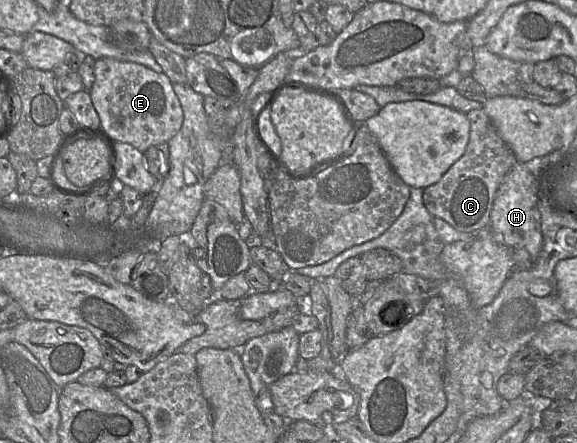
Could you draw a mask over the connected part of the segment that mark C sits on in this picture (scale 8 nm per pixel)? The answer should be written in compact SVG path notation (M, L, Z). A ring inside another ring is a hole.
M483 108L466 113L470 136L465 153L435 184L423 189L423 202L432 217L441 218L460 232L476 234L490 226L495 195L504 177L518 162Z

